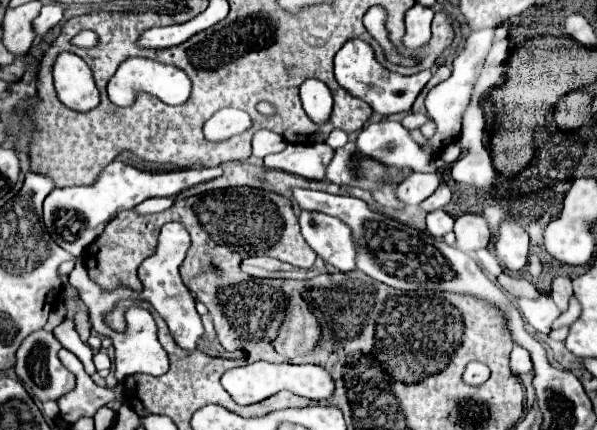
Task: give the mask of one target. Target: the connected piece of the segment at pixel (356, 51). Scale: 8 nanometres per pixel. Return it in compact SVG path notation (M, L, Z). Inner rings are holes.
M360 38L350 40L340 48L340 52L334 58L334 74L336 74L338 84L344 90L348 90L356 98L364 100L374 112L378 112L382 116L396 114L396 112L408 112L412 108L416 96L420 94L420 90L426 86L426 82L432 76L430 70L422 70L414 76L402 76L402 74L390 72L380 62L376 62L374 50Z

